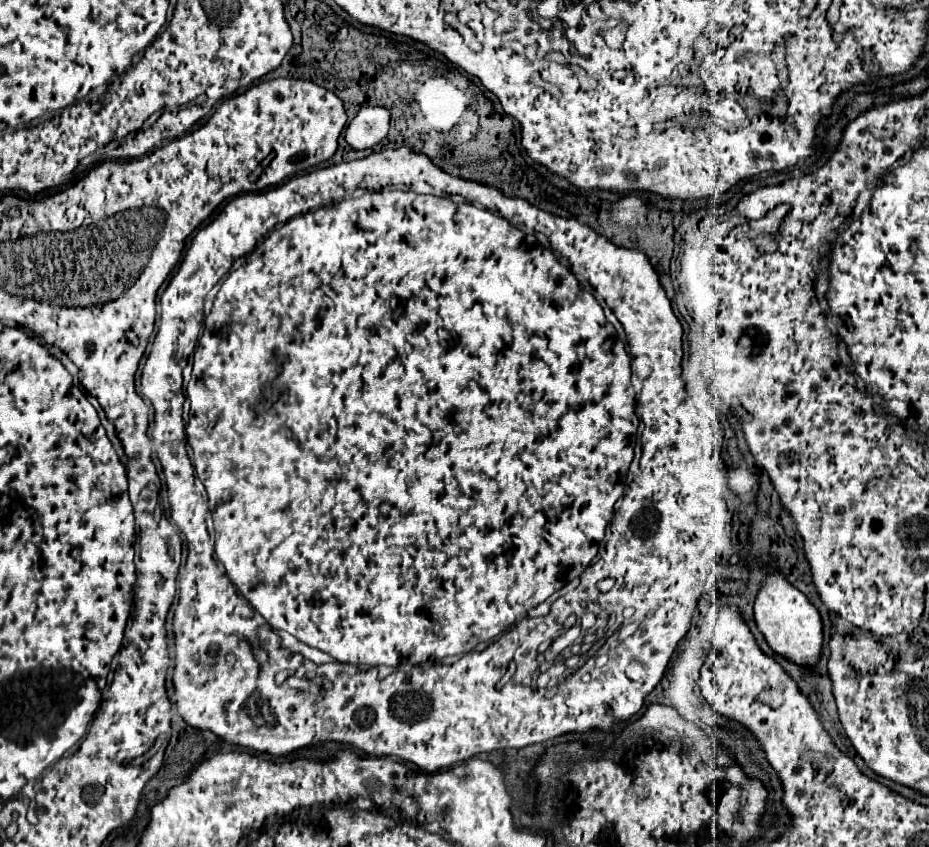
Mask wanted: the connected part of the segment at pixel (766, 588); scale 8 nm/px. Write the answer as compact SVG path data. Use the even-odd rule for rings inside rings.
M777 570L767 572L767 580L755 602L755 624L765 636L769 648L801 668L815 668L823 648L823 624L817 608L793 588Z

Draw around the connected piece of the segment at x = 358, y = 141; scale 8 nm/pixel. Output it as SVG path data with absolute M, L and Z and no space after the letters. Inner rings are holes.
M363 106L345 130L345 140L355 150L365 150L375 146L387 136L391 122L391 112L379 106Z

